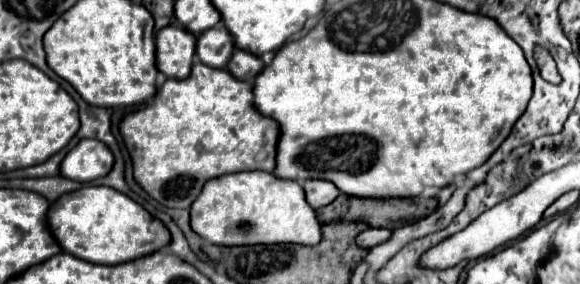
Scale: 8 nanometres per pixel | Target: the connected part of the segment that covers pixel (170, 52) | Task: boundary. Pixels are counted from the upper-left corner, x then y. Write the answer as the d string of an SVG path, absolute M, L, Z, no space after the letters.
M180 26L162 28L156 34L156 66L166 78L184 80L190 74L196 36Z

